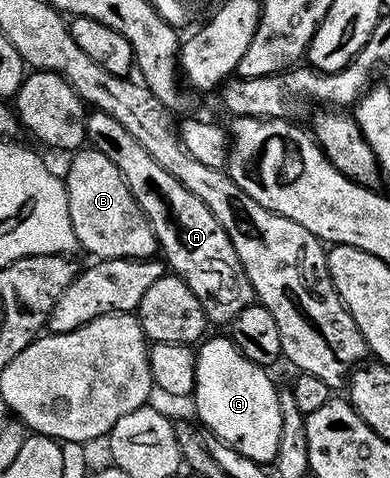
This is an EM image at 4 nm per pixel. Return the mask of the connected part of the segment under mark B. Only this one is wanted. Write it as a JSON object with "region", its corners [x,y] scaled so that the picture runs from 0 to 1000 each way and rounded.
{"region":[[[233,312],[197,314],[177,333],[174,366],[162,377],[197,510],[249,544],[392,540],[405,519],[390,473],[303,362],[303,345],[272,320]]]}

